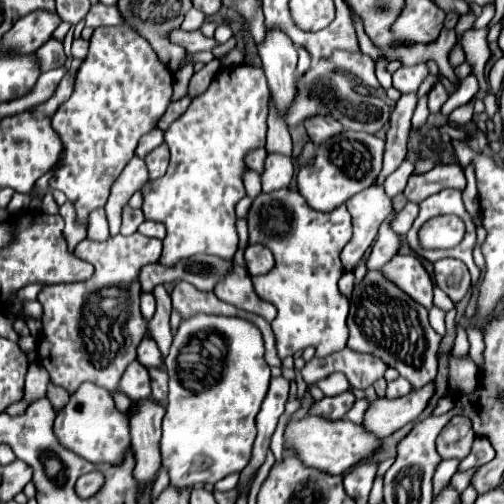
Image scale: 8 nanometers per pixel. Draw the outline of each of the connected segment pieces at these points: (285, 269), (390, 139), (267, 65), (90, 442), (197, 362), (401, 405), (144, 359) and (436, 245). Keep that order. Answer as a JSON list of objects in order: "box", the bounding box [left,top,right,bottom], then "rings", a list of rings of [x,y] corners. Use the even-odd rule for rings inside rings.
[{"box":[248,189,352,357],"rings":[[[294,189],[274,191],[270,195],[260,193],[248,213],[248,231],[250,243],[266,245],[276,259],[276,265],[266,275],[252,277],[252,283],[256,295],[278,309],[272,323],[278,357],[290,357],[310,345],[316,347],[316,357],[344,349],[350,303],[338,291],[338,279],[344,273],[340,251],[352,235],[348,209],[342,205],[332,213],[316,211]]]},{"box":[378,93,416,183],"rings":[[[416,93],[402,95],[400,101],[396,103],[396,109],[390,117],[390,129],[386,135],[386,155],[384,155],[384,167],[382,175],[378,177],[378,183],[384,183],[384,179],[398,169],[398,165],[406,157],[406,141],[410,135],[410,119],[416,107]]]},{"box":[256,27,296,115],"rings":[[[278,27],[266,31],[262,43],[256,43],[258,55],[264,65],[264,73],[268,79],[268,87],[276,101],[278,113],[284,115],[290,105],[290,97],[294,97],[294,81],[296,81],[296,49],[292,39]]]},{"box":[54,383,132,465],"rings":[[[82,383],[78,391],[70,397],[70,401],[56,413],[58,415],[54,421],[54,435],[58,435],[62,447],[70,449],[78,457],[90,463],[120,465],[126,453],[132,453],[128,415],[116,409],[112,395],[104,387],[98,387],[94,383]]]},{"box":[160,315,270,487],"rings":[[[196,315],[180,323],[166,357],[170,375],[170,399],[162,421],[160,455],[162,467],[168,469],[172,487],[194,487],[196,483],[216,483],[230,473],[240,473],[252,457],[256,439],[256,415],[266,397],[270,383],[270,367],[264,361],[264,345],[260,331],[236,317]]]},{"box":[364,383,436,437],"rings":[[[428,383],[422,389],[414,389],[410,391],[410,395],[398,399],[376,399],[372,407],[366,411],[364,425],[376,435],[388,437],[394,431],[402,429],[406,423],[416,421],[428,407],[428,401],[432,399],[434,391],[436,385]]]},{"box":[138,339,164,369],"rings":[[[142,339],[142,343],[138,345],[138,361],[144,367],[160,367],[160,369],[164,369],[162,353],[160,353],[158,345],[152,339]]]},{"box":[419,215,464,249],"rings":[[[443,215],[427,221],[419,230],[422,247],[432,249],[452,249],[464,239],[464,223],[456,215]]]}]

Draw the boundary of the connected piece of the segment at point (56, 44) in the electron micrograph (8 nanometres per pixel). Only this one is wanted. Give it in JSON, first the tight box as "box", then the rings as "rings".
{"box":[36,39,68,71],"rings":[[[50,39],[48,43],[44,43],[38,51],[36,51],[36,59],[40,63],[40,71],[50,71],[50,69],[58,69],[66,63],[68,57],[60,57],[62,51],[62,43],[56,39]]]}

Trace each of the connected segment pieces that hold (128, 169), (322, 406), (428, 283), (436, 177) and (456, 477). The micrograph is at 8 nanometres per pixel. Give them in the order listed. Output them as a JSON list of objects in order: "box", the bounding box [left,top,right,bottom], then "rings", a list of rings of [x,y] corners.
[{"box":[104,157,148,235],"rings":[[[132,157],[132,161],[124,167],[120,177],[112,185],[108,203],[104,208],[108,223],[110,223],[110,235],[120,233],[123,207],[129,202],[132,195],[140,189],[140,185],[148,180],[148,171],[147,167],[144,167],[144,161],[138,157]]]},{"box":[308,391,356,421],"rings":[[[344,391],[336,397],[324,397],[320,401],[316,401],[308,415],[316,415],[316,417],[324,417],[328,421],[340,421],[344,419],[344,415],[352,409],[352,405],[356,403],[356,397],[352,391]]]},{"box":[380,253,434,309],"rings":[[[396,253],[380,271],[388,281],[392,281],[398,289],[402,289],[414,301],[418,301],[426,309],[432,307],[432,287],[434,285],[416,255]]]},{"box":[404,163,466,203],"rings":[[[438,163],[436,167],[426,173],[412,173],[404,193],[412,203],[420,203],[422,199],[426,199],[442,189],[456,189],[456,191],[466,189],[466,177],[464,177],[464,171],[460,165]]]},{"box":[451,467,477,493],"rings":[[[474,467],[467,471],[456,472],[451,479],[451,483],[452,483],[453,487],[459,493],[464,491],[464,489],[466,487],[468,487],[468,485],[470,484],[470,480],[472,478],[472,476],[474,475],[474,473],[476,472],[476,470],[477,470],[477,467]]]}]

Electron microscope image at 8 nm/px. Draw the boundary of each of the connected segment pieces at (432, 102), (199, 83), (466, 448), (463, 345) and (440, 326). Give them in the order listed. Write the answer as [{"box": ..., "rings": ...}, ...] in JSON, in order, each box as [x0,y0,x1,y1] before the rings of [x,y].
[{"box":[428,83,448,113],"rings":[[[436,83],[436,85],[432,87],[430,95],[428,95],[428,109],[430,109],[430,113],[438,113],[440,107],[446,103],[446,99],[448,99],[446,89],[444,89],[440,83]]]},{"box":[188,61,220,97],"rings":[[[210,61],[210,63],[204,65],[204,69],[196,71],[194,77],[190,79],[188,95],[190,95],[190,97],[196,97],[196,95],[200,95],[202,91],[206,91],[208,85],[210,85],[210,81],[212,81],[214,75],[218,73],[218,69],[220,69],[220,63],[218,63],[218,61]]]},{"box":[436,415,476,459],"rings":[[[456,415],[438,435],[436,449],[442,455],[442,459],[464,459],[468,457],[474,439],[476,435],[472,429],[472,421],[464,415]]]},{"box":[452,327,468,359],"rings":[[[458,327],[452,355],[454,355],[454,357],[458,357],[458,359],[462,359],[462,357],[466,357],[466,355],[468,355],[468,339],[466,339],[466,331],[464,331],[462,327]]]},{"box":[430,307,446,335],"rings":[[[432,307],[432,309],[430,309],[430,325],[434,327],[434,331],[440,331],[440,335],[446,333],[444,317],[446,317],[446,313],[444,313],[442,309],[438,309],[438,307]]]}]

